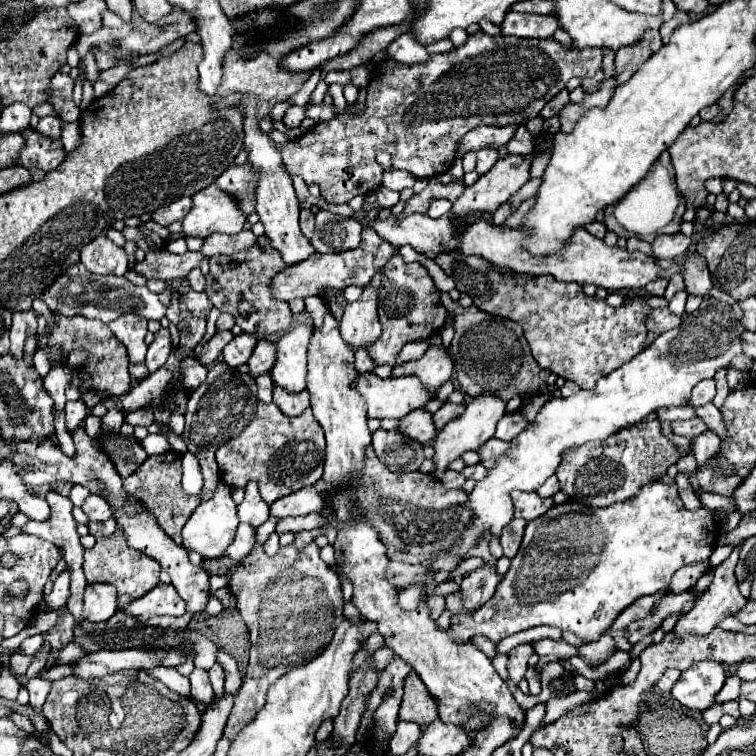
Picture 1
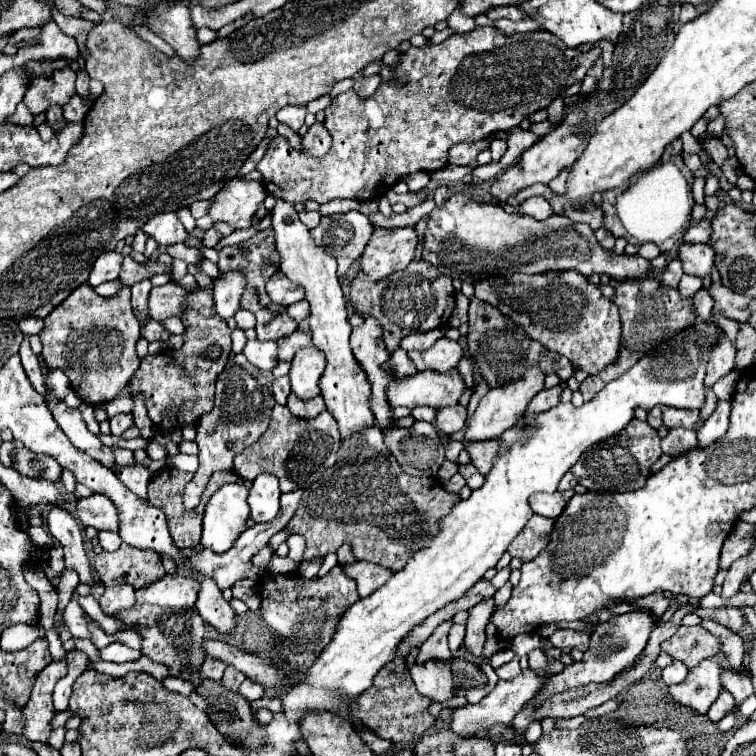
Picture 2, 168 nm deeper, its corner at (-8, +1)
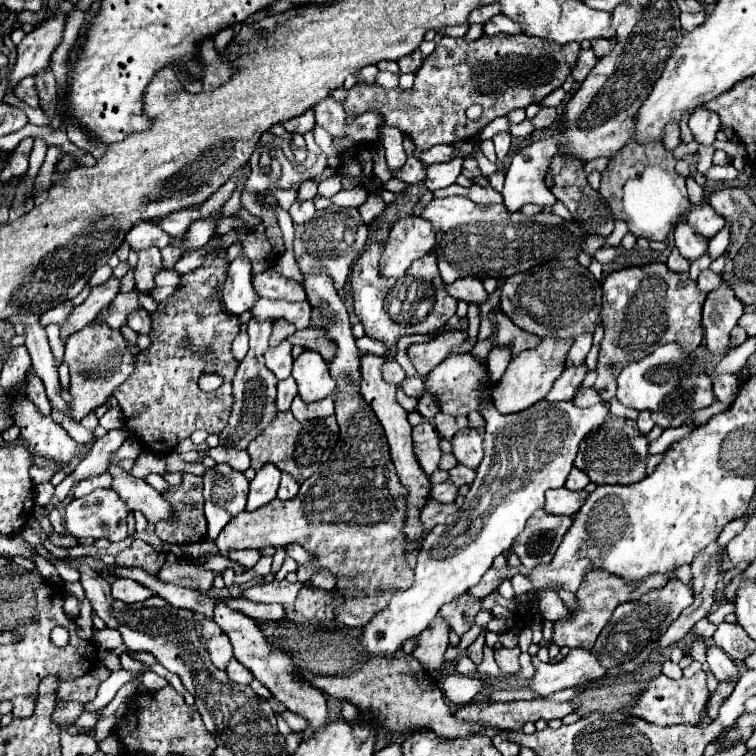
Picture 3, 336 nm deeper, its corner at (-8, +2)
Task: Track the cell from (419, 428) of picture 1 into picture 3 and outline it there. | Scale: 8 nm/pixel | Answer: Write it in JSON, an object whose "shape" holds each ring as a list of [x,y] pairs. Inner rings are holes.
{"shape":[[[422,397],[422,399],[418,401],[416,411],[418,411],[424,419],[432,421],[432,419],[434,419],[434,415],[436,415],[440,409],[438,409],[438,403],[436,403],[436,401],[430,401],[430,397]]]}

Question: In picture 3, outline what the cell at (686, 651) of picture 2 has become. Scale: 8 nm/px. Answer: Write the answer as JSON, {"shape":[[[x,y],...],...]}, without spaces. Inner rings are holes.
{"shape":[[[706,619],[698,621],[698,623],[690,629],[690,633],[694,635],[694,639],[704,639],[704,641],[708,641],[708,639],[712,637],[712,633],[714,633],[714,631],[716,631],[716,625],[708,623]]]}

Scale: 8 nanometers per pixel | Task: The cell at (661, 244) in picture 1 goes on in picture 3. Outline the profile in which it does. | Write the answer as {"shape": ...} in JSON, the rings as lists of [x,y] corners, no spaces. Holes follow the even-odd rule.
{"shape":[[[702,203],[702,205],[698,205],[698,207],[692,207],[690,213],[686,215],[686,221],[690,223],[690,227],[692,227],[698,235],[702,235],[702,237],[706,237],[706,239],[712,239],[712,237],[724,227],[722,217],[718,217],[718,215],[714,213],[714,209],[710,209],[708,203]]]}

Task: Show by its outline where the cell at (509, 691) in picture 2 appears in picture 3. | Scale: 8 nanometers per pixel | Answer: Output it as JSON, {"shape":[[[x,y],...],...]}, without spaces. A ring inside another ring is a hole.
{"shape":[[[574,649],[562,661],[554,663],[542,663],[538,657],[532,657],[532,665],[536,667],[536,673],[524,687],[538,693],[542,699],[584,681],[600,679],[606,673],[598,665],[598,659],[586,649]]]}

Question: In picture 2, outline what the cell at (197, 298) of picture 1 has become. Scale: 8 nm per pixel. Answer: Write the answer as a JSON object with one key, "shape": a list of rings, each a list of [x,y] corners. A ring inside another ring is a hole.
{"shape":[[[164,284],[152,288],[146,316],[160,322],[170,316],[182,316],[184,308],[186,308],[186,290],[176,284]]]}

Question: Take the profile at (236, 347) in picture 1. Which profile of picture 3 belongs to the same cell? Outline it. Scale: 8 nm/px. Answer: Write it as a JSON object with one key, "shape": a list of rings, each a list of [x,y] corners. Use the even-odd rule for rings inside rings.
{"shape":[[[282,341],[278,347],[270,347],[264,353],[266,367],[276,375],[276,379],[290,377],[290,371],[292,371],[292,355],[290,355],[290,351],[292,351],[290,343]]]}

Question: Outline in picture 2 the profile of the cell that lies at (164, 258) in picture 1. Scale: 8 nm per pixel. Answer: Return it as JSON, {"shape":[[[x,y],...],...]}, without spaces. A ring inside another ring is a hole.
{"shape":[[[126,256],[124,266],[122,266],[122,274],[118,276],[118,280],[122,282],[122,286],[132,286],[138,280],[150,278],[152,274],[164,274],[164,270],[166,270],[166,266],[158,264],[156,260],[150,260],[150,264],[144,266],[144,264],[136,264],[130,256]]]}

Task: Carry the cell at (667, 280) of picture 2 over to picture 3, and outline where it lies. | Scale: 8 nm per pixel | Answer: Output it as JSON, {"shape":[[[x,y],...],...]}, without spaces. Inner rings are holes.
{"shape":[[[674,249],[668,257],[668,269],[674,273],[688,273],[688,267],[690,267],[690,263]]]}

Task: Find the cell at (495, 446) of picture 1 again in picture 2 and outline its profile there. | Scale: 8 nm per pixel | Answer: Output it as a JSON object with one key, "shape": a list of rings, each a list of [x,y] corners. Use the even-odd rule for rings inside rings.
{"shape":[[[498,440],[494,442],[470,442],[470,446],[464,446],[470,454],[470,462],[476,466],[480,474],[488,474],[494,458],[498,454]]]}

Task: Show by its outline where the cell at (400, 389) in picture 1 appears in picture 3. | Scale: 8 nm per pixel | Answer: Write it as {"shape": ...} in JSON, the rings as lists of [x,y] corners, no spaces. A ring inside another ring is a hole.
{"shape":[[[460,353],[460,355],[450,355],[446,361],[442,361],[440,365],[436,365],[424,379],[424,393],[428,395],[434,395],[434,399],[438,401],[440,405],[440,411],[444,413],[450,413],[450,415],[468,415],[470,411],[476,411],[480,401],[478,401],[478,387],[480,383],[486,381],[486,385],[490,387],[490,381],[488,381],[488,373],[484,369],[482,363],[478,363],[470,353]]]}

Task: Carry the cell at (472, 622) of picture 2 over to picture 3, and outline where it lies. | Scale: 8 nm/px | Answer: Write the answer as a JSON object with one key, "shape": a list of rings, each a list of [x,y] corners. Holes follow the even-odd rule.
{"shape":[[[482,631],[480,635],[478,635],[478,639],[466,649],[466,655],[478,665],[480,661],[482,661],[482,649],[484,649],[484,635],[486,635],[486,631]]]}

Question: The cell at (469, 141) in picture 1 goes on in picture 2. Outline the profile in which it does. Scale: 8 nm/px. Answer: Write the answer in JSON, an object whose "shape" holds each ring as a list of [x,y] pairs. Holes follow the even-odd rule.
{"shape":[[[484,138],[484,140],[478,140],[478,142],[462,142],[462,144],[456,144],[448,150],[448,162],[450,164],[458,164],[458,166],[468,166],[478,154],[480,150],[488,148],[490,146],[490,138]]]}

